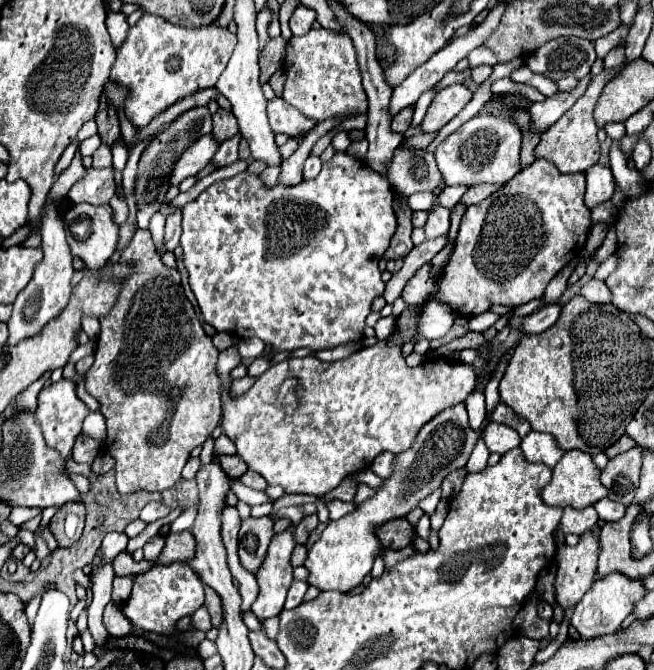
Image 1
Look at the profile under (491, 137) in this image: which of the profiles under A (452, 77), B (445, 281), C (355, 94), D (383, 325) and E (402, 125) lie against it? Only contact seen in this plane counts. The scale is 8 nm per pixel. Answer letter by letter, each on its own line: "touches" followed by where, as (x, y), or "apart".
A: apart
B: touches (511, 178)
C: apart
D: apart
E: apart

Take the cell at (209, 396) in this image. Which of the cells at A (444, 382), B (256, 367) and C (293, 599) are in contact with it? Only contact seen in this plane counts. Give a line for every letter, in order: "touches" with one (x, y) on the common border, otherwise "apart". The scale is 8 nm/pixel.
A: touches (219, 386)
B: apart
C: apart

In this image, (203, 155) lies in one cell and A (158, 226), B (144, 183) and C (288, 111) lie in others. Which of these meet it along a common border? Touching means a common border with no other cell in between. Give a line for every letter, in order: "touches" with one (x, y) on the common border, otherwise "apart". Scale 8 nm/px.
A: apart
B: touches (181, 155)
C: apart

